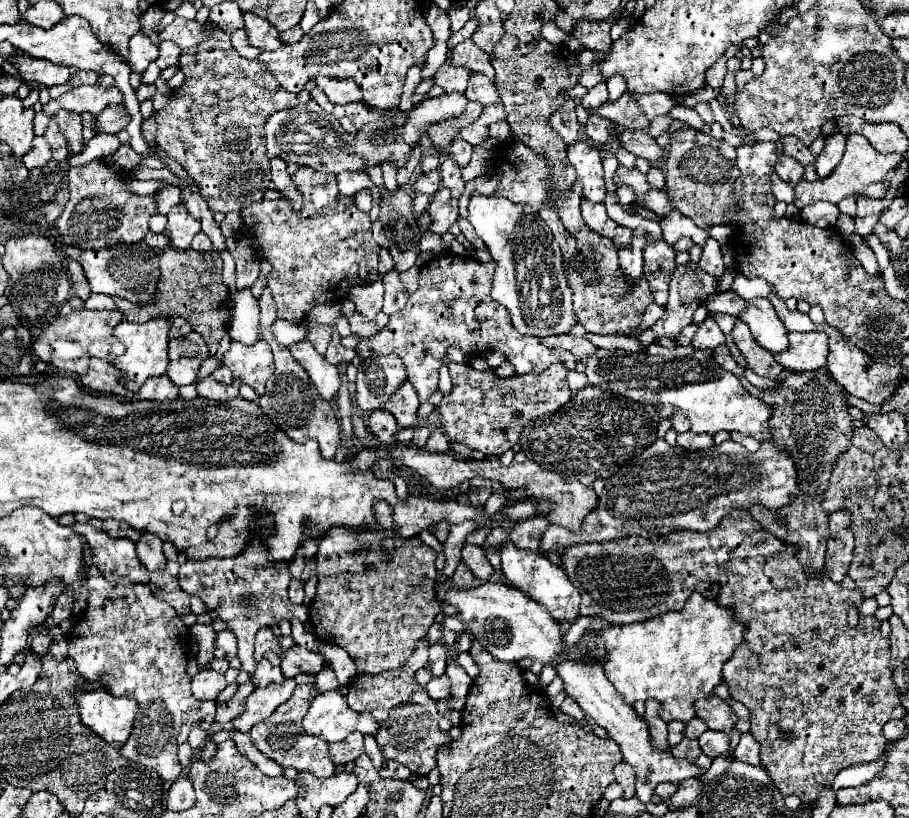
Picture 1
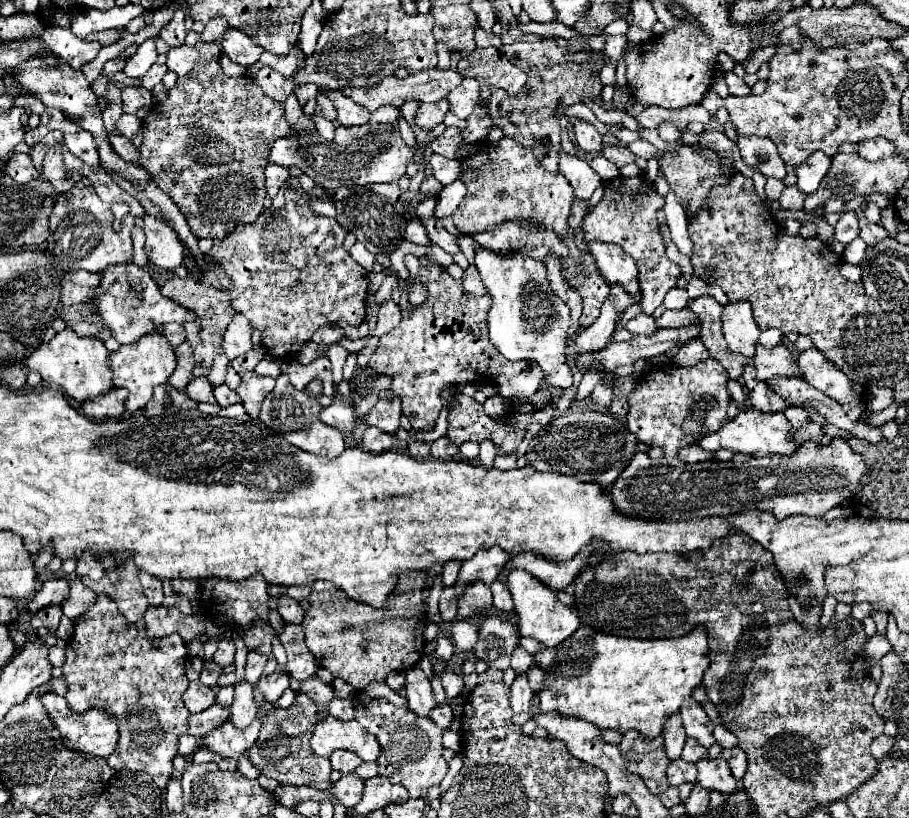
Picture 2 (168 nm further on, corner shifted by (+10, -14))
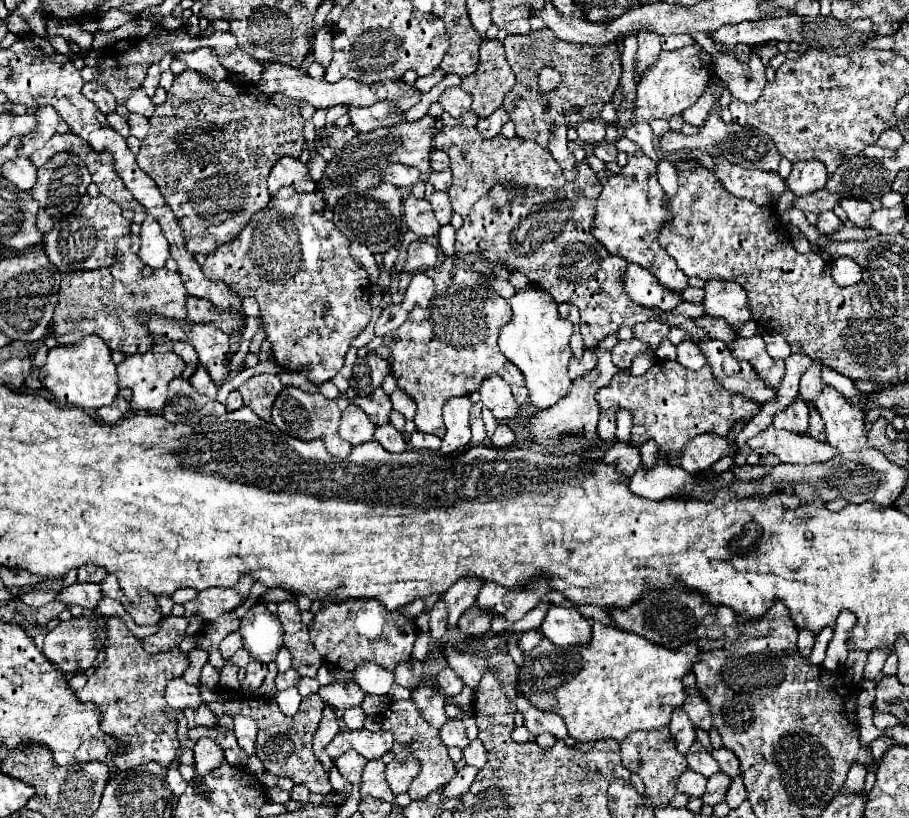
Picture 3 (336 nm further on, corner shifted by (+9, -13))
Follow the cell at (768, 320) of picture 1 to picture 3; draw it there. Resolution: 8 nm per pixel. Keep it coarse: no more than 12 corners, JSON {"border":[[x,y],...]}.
{"border":[[707,281],[703,305],[711,317],[743,327],[751,319],[745,289]]}

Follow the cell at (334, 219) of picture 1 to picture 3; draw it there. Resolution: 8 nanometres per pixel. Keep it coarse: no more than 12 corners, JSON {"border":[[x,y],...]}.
{"border":[[281,187],[201,271],[321,385],[371,285],[319,193]]}

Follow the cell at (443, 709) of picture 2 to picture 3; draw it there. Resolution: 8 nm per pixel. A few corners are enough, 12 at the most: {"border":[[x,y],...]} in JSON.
{"border":[[449,719],[441,729],[447,747],[469,745],[465,725]]}

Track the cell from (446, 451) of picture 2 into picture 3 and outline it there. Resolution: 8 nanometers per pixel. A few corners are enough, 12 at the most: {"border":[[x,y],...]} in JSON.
{"border":[[469,397],[445,403],[441,451],[469,445]]}

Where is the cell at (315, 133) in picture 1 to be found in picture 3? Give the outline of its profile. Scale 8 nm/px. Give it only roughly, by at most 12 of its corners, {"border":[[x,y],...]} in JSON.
{"border":[[391,165],[383,181],[399,189],[413,187],[419,171],[413,167]]}

